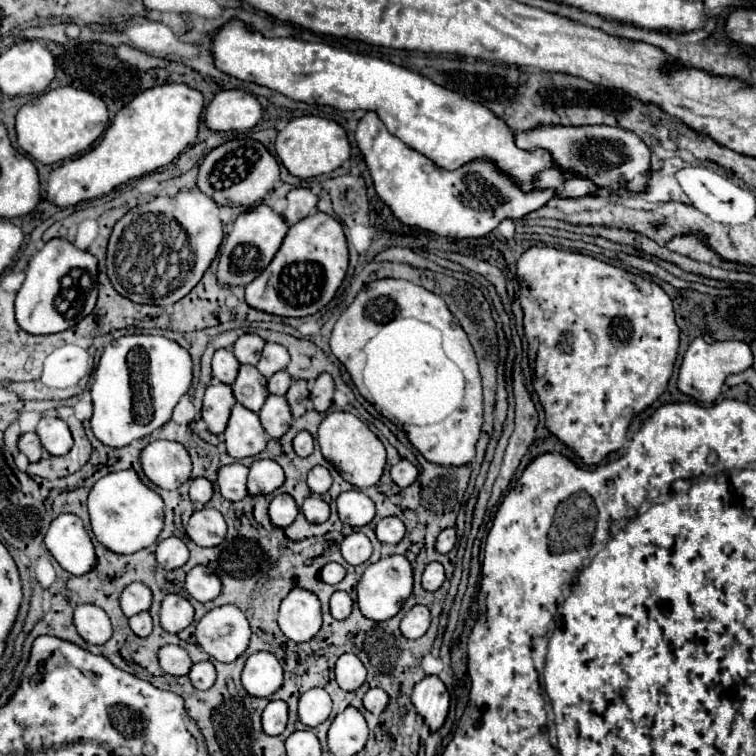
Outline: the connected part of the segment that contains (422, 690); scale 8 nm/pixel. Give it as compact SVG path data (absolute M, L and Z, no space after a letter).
M429 675L421 679L413 687L411 703L433 733L445 723L445 717L449 713L449 693L439 677Z

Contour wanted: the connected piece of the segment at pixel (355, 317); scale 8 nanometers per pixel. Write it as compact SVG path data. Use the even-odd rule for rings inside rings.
M403 279L373 281L365 285L357 293L353 303L341 313L333 327L329 345L331 353L349 371L359 393L383 417L387 417L387 420L400 429L405 429L411 445L427 461L445 467L461 467L463 463L473 461L475 443L479 439L483 421L481 375L475 351L465 331L439 295ZM447 343L451 343L451 353L447 353Z

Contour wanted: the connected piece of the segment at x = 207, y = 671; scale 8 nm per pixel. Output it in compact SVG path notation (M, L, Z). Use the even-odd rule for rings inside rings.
M203 661L203 663L195 663L189 671L189 679L191 679L191 685L195 689L209 689L213 683L215 683L215 667L209 663L209 661Z

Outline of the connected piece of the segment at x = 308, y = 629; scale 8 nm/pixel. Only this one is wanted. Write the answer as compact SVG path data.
M293 589L281 603L279 627L295 643L315 637L321 629L319 599L305 589Z

